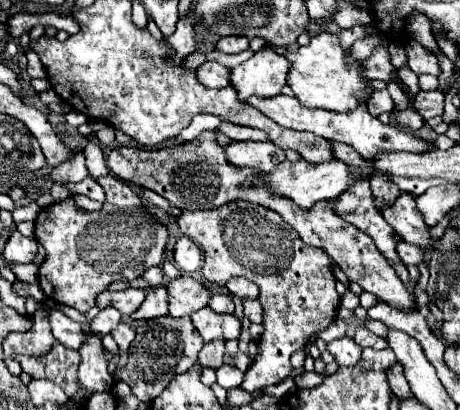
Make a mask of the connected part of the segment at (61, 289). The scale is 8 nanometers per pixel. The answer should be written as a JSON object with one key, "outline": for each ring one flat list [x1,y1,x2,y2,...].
{"outline":[[111,174,101,176,97,182,105,191,103,210,81,214,75,208,73,200,63,200,47,208,41,208,35,220,35,238,43,244,47,252,43,264,39,266,37,280,43,292,47,294,47,298,65,306,73,306,79,312,87,312,95,304,97,292,103,292,111,282,117,282,117,280,131,282,139,278,143,270,147,270,149,266,163,264,163,252,167,244,167,228,143,210,139,196,129,188,129,184,125,184,123,180]]}

